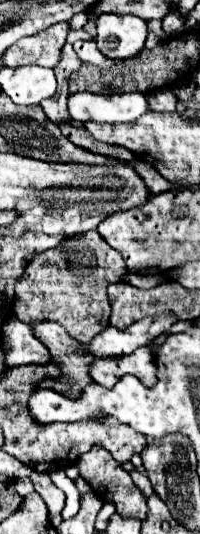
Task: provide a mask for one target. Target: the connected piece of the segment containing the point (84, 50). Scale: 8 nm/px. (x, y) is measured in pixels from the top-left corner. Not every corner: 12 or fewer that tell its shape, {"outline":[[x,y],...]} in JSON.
{"outline":[[94,40],[73,44],[83,62],[97,68],[113,68],[115,62],[97,50]]}

